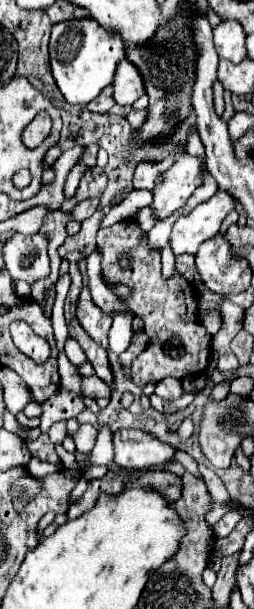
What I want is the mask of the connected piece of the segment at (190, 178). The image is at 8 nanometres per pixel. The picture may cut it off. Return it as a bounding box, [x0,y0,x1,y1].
[150,154,202,220]

